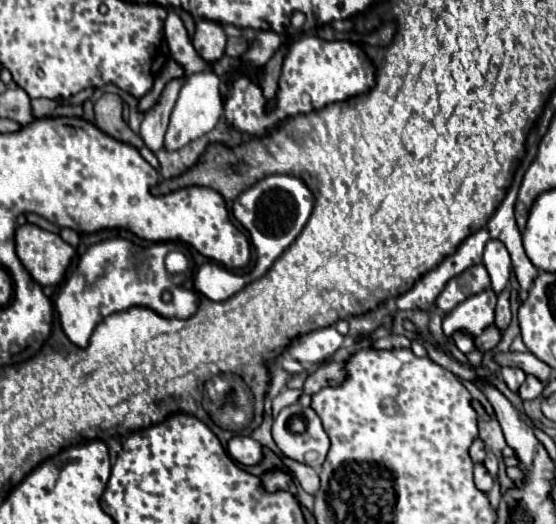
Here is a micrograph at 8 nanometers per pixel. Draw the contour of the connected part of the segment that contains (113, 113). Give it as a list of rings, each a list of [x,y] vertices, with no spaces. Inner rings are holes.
[[[105,93],[95,102],[95,124],[99,126],[99,130],[113,136],[115,140],[137,146],[141,154],[159,170],[159,162],[153,152],[147,150],[145,142],[141,142],[141,138],[123,120],[123,98],[119,94]]]

